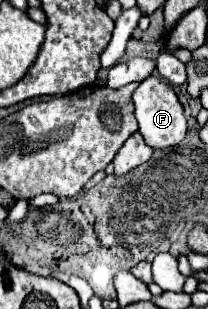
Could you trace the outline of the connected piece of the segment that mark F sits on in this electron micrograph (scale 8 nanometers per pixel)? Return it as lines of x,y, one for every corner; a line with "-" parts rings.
148,76
134,92
134,106
136,106
136,120
140,124
140,134
144,136
146,144
154,150
164,150
164,148
172,148
178,146
184,136
186,136
186,116
184,116
184,108
178,102
176,92
172,90
172,86
156,76

